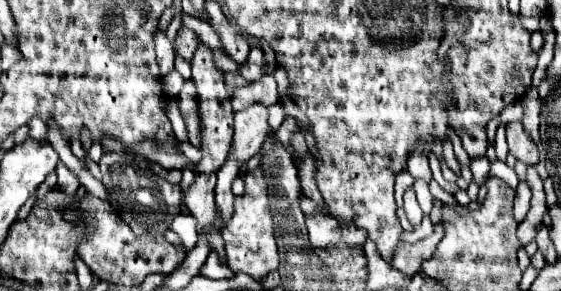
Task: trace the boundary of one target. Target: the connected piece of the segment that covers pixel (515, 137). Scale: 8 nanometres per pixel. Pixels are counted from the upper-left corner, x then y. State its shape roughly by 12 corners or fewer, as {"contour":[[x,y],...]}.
{"contour":[[522,122],[506,124],[510,152],[526,166],[538,162],[538,144]]}

